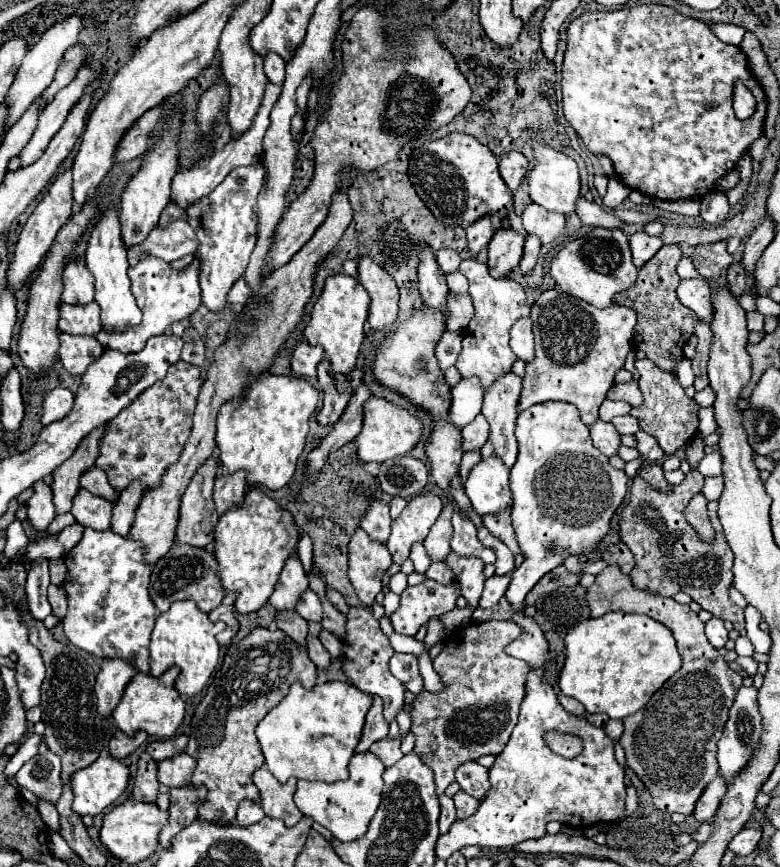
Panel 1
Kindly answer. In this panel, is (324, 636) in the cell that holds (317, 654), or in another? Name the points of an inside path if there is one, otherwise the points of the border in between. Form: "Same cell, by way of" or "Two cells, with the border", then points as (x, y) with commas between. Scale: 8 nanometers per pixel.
Two cells, with the border (318, 636), (319, 641), (321, 641), (323, 647), (325, 647), (325, 649), (331, 654), (332, 658)

